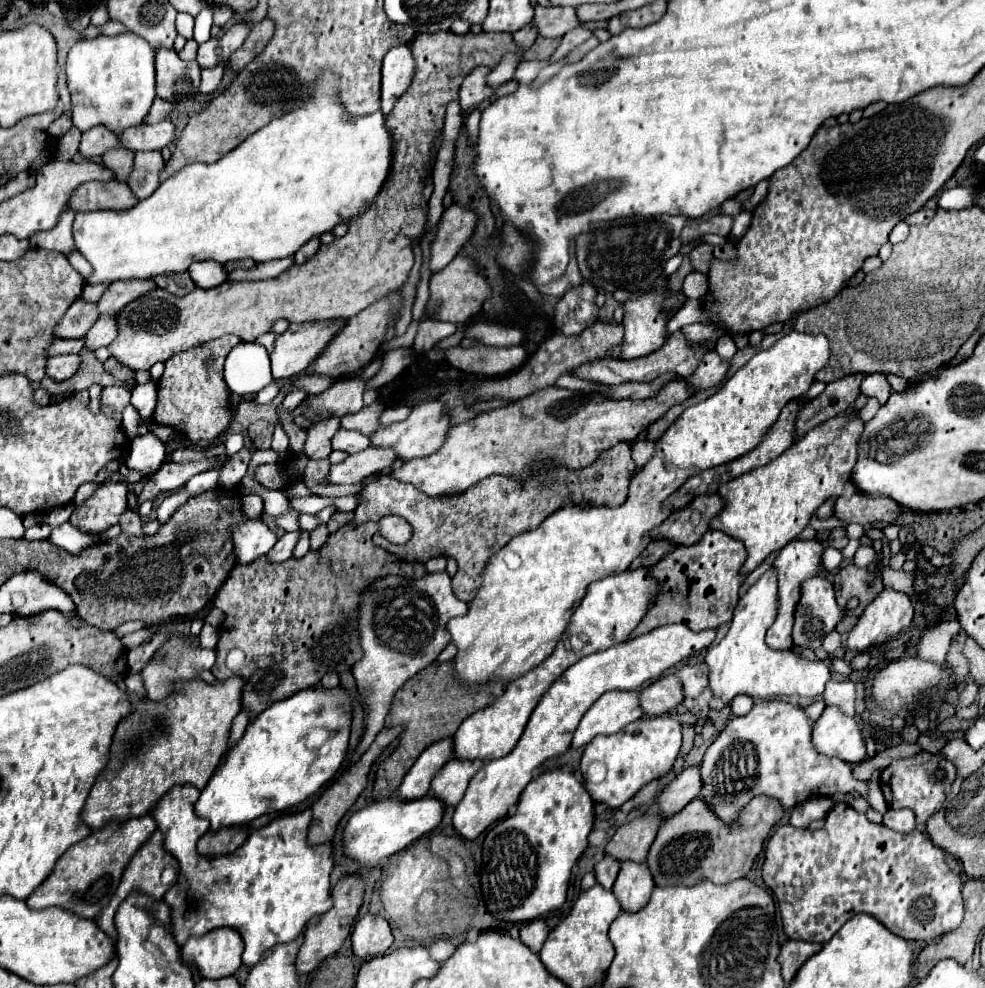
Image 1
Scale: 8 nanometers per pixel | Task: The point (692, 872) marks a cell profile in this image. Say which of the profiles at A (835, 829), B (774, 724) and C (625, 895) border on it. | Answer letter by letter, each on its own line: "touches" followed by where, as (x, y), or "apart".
A: touches (768, 837)
B: touches (742, 808)
C: touches (650, 873)

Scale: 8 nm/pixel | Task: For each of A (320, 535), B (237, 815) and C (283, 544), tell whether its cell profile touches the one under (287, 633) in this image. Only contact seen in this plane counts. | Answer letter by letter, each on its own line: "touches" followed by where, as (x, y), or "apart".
A: touches (323, 544)
B: touches (284, 700)
C: touches (277, 562)

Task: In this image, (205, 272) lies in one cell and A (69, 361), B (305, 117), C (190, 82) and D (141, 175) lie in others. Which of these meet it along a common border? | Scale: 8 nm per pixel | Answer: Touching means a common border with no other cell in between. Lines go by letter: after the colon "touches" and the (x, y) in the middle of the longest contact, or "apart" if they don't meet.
A: apart
B: touches (205, 260)
C: apart
D: apart

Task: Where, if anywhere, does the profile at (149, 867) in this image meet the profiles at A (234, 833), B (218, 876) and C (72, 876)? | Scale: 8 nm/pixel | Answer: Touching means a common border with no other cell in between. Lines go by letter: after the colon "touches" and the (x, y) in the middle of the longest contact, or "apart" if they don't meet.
A: apart
B: touches (166, 850)
C: touches (123, 873)

